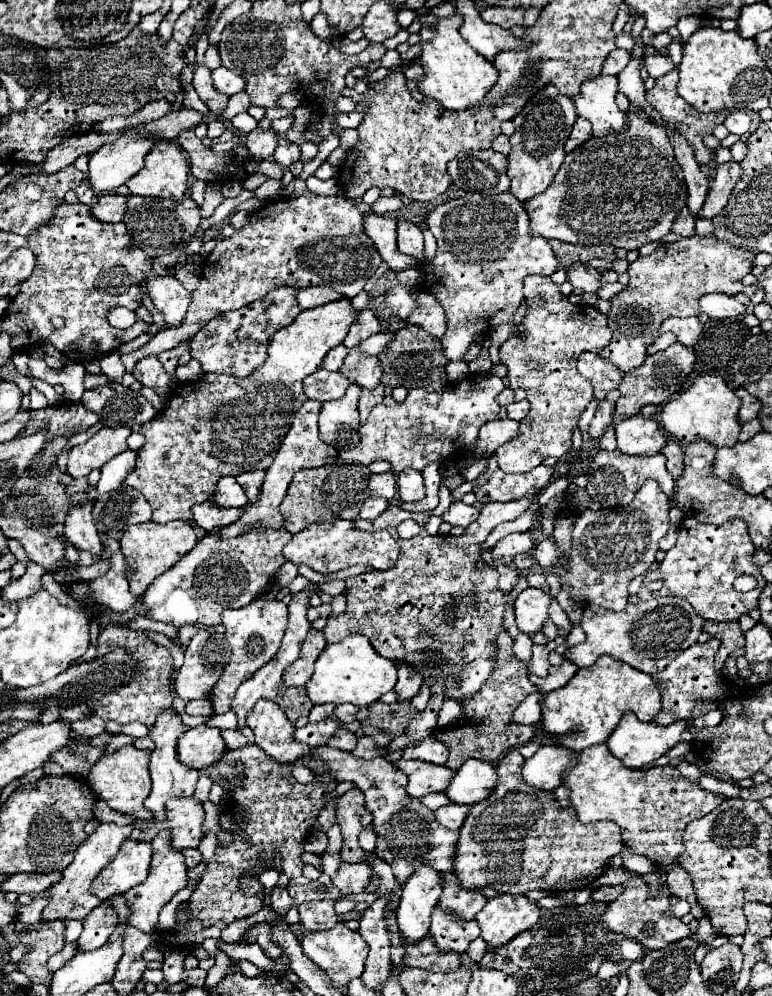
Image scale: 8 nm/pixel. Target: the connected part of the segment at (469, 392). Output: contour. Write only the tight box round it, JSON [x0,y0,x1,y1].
[340,375,504,473]

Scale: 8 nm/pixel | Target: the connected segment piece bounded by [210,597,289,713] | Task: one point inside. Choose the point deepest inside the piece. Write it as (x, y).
(254, 633)

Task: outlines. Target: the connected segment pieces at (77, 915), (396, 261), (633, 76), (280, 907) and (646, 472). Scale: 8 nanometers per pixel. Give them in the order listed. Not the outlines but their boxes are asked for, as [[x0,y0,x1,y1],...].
[[42,823,134,921],[364,213,416,271],[618,59,666,125],[272,887,292,915],[586,449,674,509]]

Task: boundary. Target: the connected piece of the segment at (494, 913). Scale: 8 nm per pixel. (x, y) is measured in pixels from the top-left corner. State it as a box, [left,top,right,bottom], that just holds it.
[476,895,540,947]

